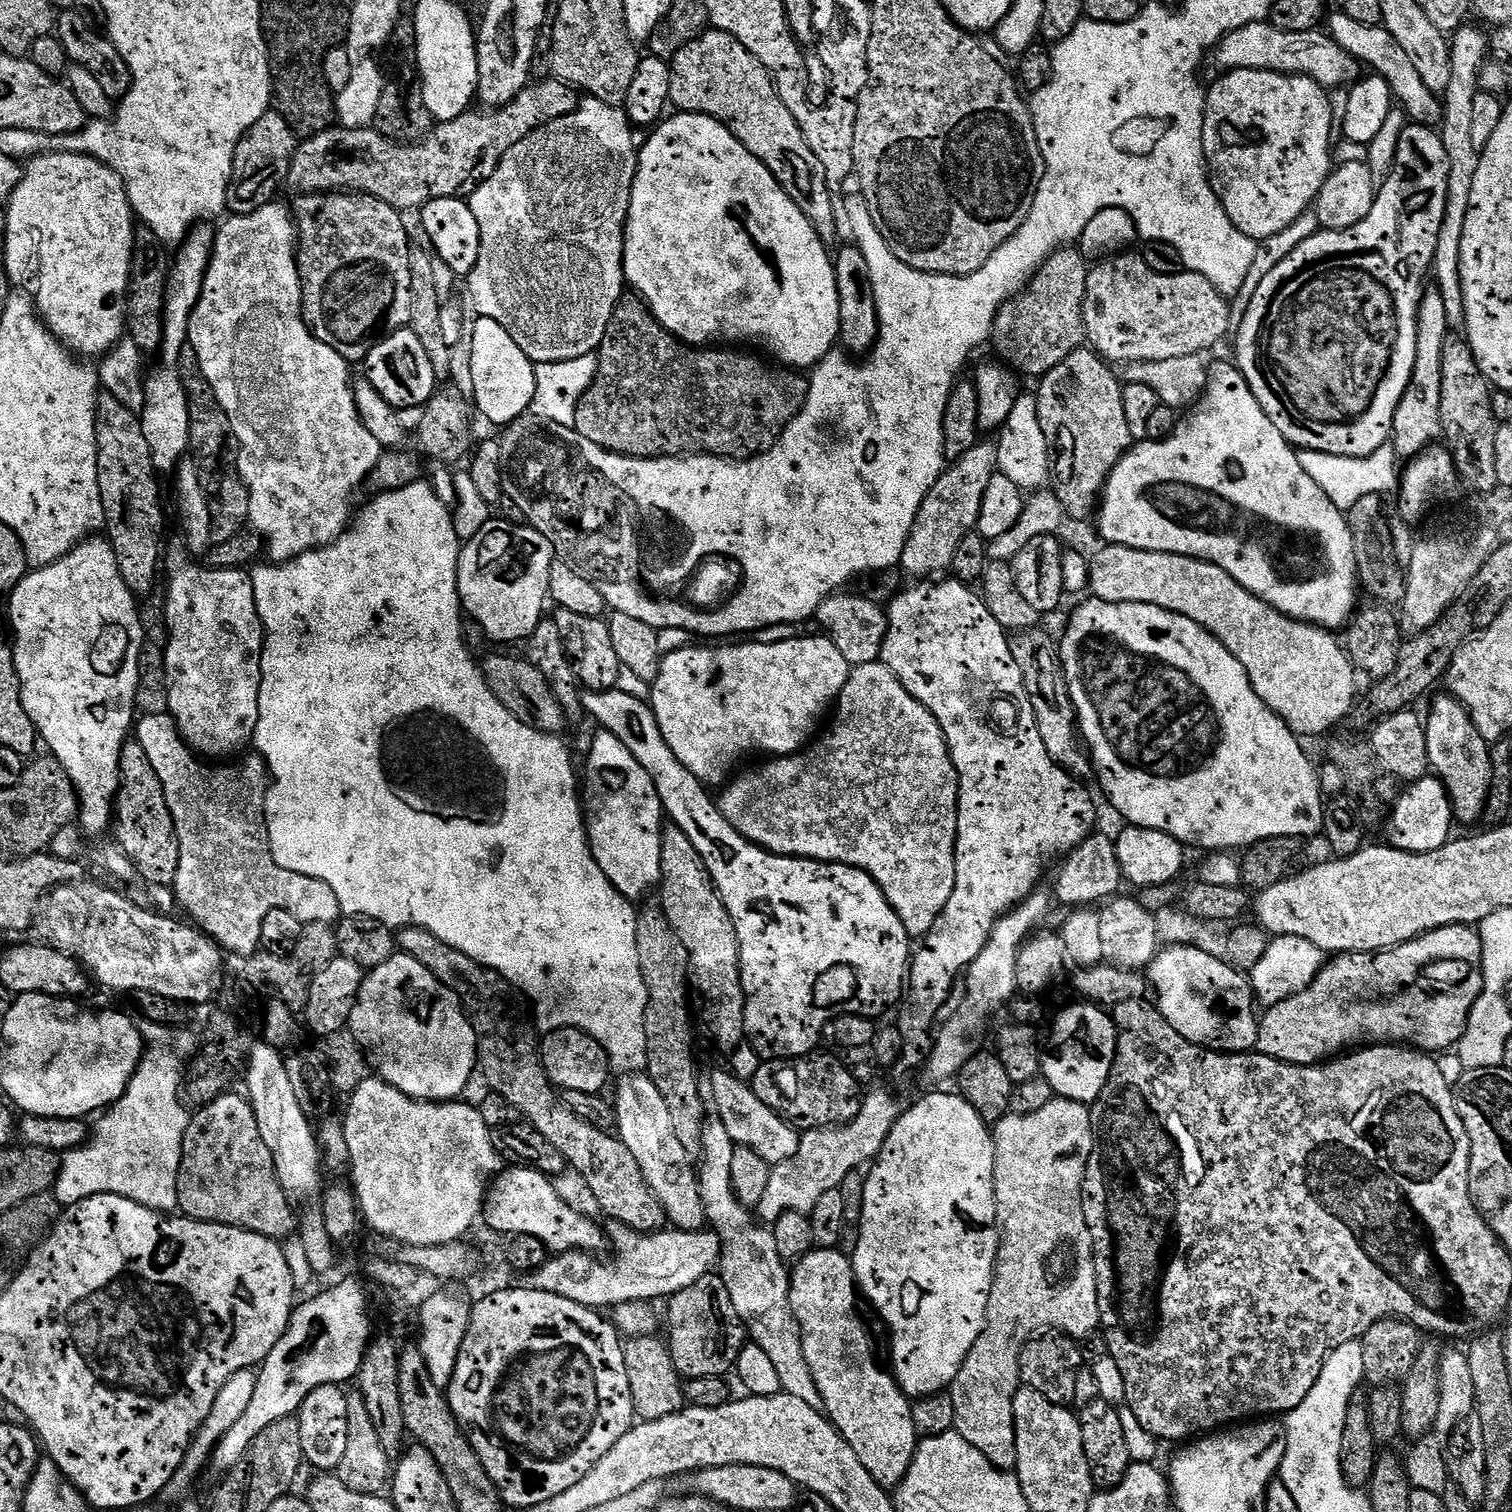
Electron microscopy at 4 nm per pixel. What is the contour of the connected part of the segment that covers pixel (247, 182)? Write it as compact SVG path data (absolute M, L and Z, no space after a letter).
M270 110L254 122L254 126L236 144L232 181L228 187L227 211L234 216L245 216L262 210L262 206L277 199L276 191L288 179L290 162L296 153L298 137L295 130L275 112Z

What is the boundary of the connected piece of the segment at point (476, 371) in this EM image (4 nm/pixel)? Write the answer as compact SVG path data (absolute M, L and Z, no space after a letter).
M481 316L477 319L474 326L473 376L474 404L479 415L481 412L492 424L507 426L527 413L535 397L535 370L532 359L522 354L518 342L514 342L514 338L510 338L510 334L494 322L494 318Z

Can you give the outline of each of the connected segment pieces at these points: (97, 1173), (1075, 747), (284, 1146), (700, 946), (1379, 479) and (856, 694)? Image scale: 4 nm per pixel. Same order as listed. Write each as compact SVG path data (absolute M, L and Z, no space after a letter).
M161 1024L143 1025L142 1035L146 1041L144 1054L122 1098L118 1098L116 1103L99 1117L101 1120L97 1122L96 1128L94 1124L94 1135L84 1147L63 1153L60 1173L54 1185L56 1201L62 1206L81 1204L94 1194L118 1194L122 1198L130 1198L142 1206L152 1208L155 1212L172 1214L179 1209L178 1174L182 1142L190 1119L189 1105L180 1101L180 1092L182 1096L182 1089L186 1084L184 1040L180 1034L179 1031L164 1028Z
M1029 630L1013 635L1010 640L1012 653L1022 670L1026 694L1030 698L1030 706L1034 706L1034 722L1038 722L1038 734L1042 734L1042 742L1046 742L1046 754L1050 754L1052 761L1066 770L1066 774L1084 782L1094 772L1092 757L1076 722L1074 702L1070 698L1064 669L1060 666L1057 641L1040 631Z
M266 1042L253 1043L251 1052L246 1056L246 1069L248 1068L246 1099L254 1110L254 1118L258 1118L262 1142L270 1146L280 1185L288 1191L289 1197L297 1201L298 1199L319 1201L322 1196L320 1183L324 1180L320 1174L322 1173L320 1141L314 1131L313 1121L298 1104L293 1083L290 1082L288 1065L285 1057L280 1056L283 1056L281 1049Z
M671 822L662 828L662 870L658 885L659 903L666 918L678 936L678 942L686 946L690 984L701 996L694 1004L698 1024L724 1052L732 1052L739 1046L744 1034L744 987L740 981L740 943L734 930L734 922L712 885L702 854L694 850L690 838Z
M1391 443L1383 444L1369 456L1339 456L1301 451L1299 457L1302 470L1306 470L1306 474L1310 474L1310 478L1314 478L1314 482L1318 482L1322 490L1326 490L1326 498L1330 498L1330 502L1334 502L1334 506L1341 510L1352 508L1358 498L1395 493L1402 479L1401 469L1396 469L1398 457Z
M883 662L849 671L831 720L828 733L813 739L803 750L769 759L769 764L737 775L723 789L720 800L718 796L719 810L751 844L776 856L845 864L870 874L902 918L909 937L923 938L950 902L956 873L960 787L942 726Z

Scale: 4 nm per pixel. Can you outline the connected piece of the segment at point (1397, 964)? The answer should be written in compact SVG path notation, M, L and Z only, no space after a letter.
M1451 924L1445 928L1435 928L1433 932L1426 932L1415 940L1407 940L1397 948L1381 950L1379 952L1341 952L1333 955L1320 969L1310 986L1282 1002L1271 1005L1265 1016L1258 1020L1256 1033L1256 1048L1264 1056L1272 1056L1276 1060L1282 1060L1286 1064L1319 1064L1343 1053L1345 1050L1359 1050L1365 1046L1378 1044L1390 1044L1393 1046L1411 1046L1417 1050L1423 1050L1429 1054L1440 1054L1453 1046L1459 1045L1460 1037L1464 1035L1464 1027L1468 1024L1468 1015L1474 1006L1474 1002L1480 997L1484 988L1484 967L1482 966L1482 942L1479 931L1475 927L1466 924Z

